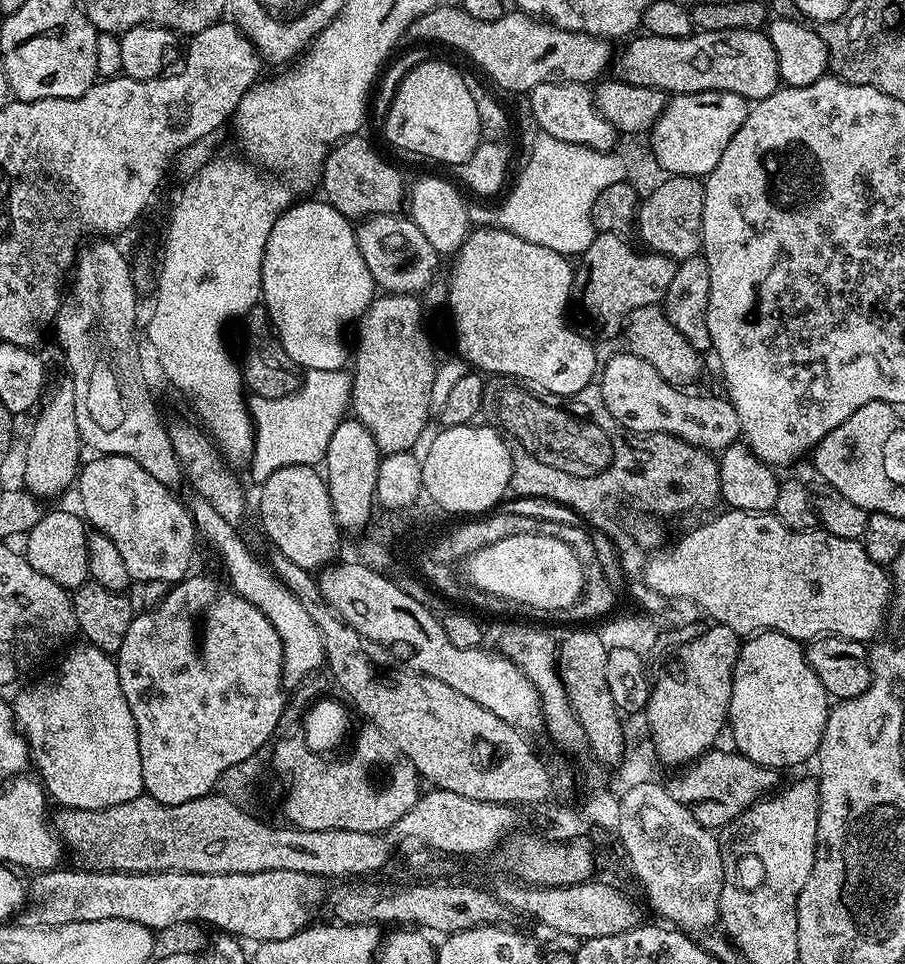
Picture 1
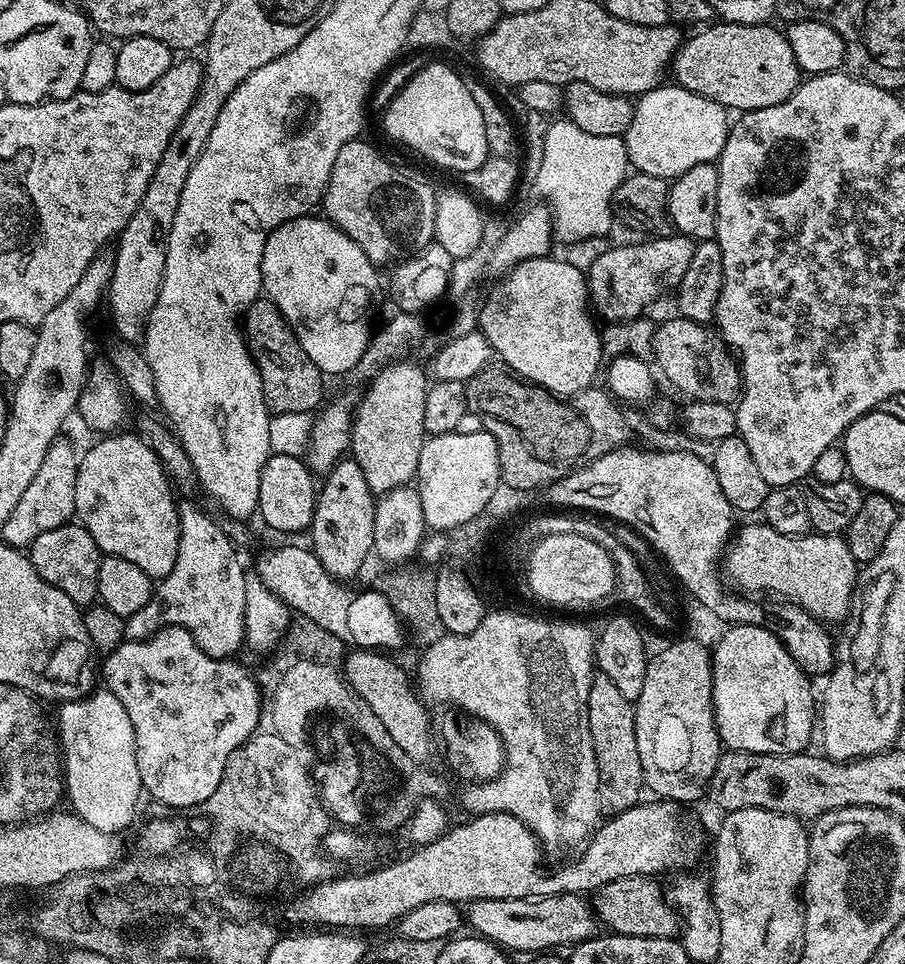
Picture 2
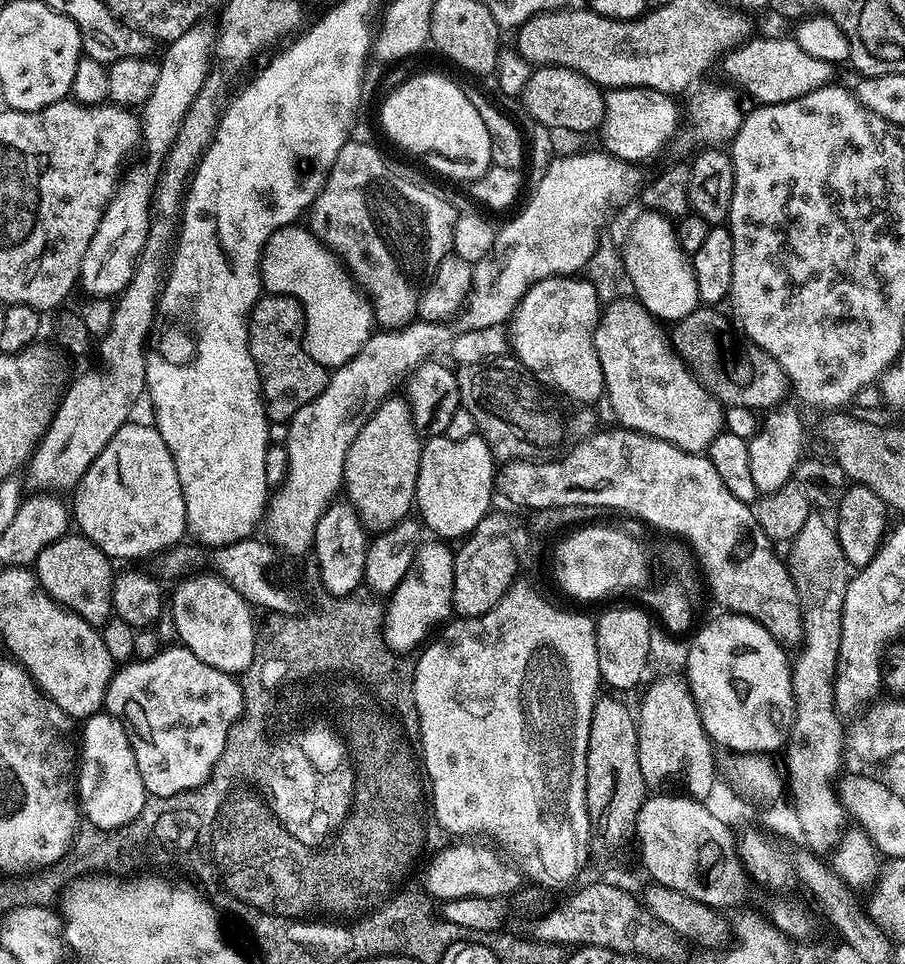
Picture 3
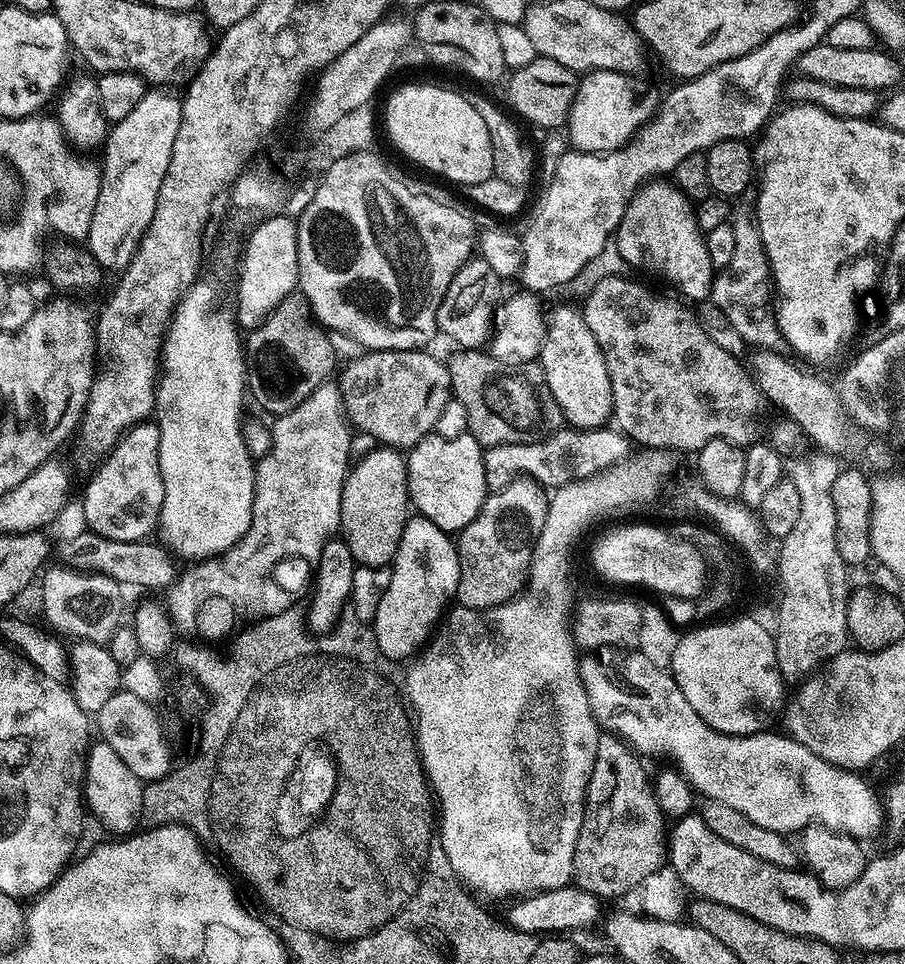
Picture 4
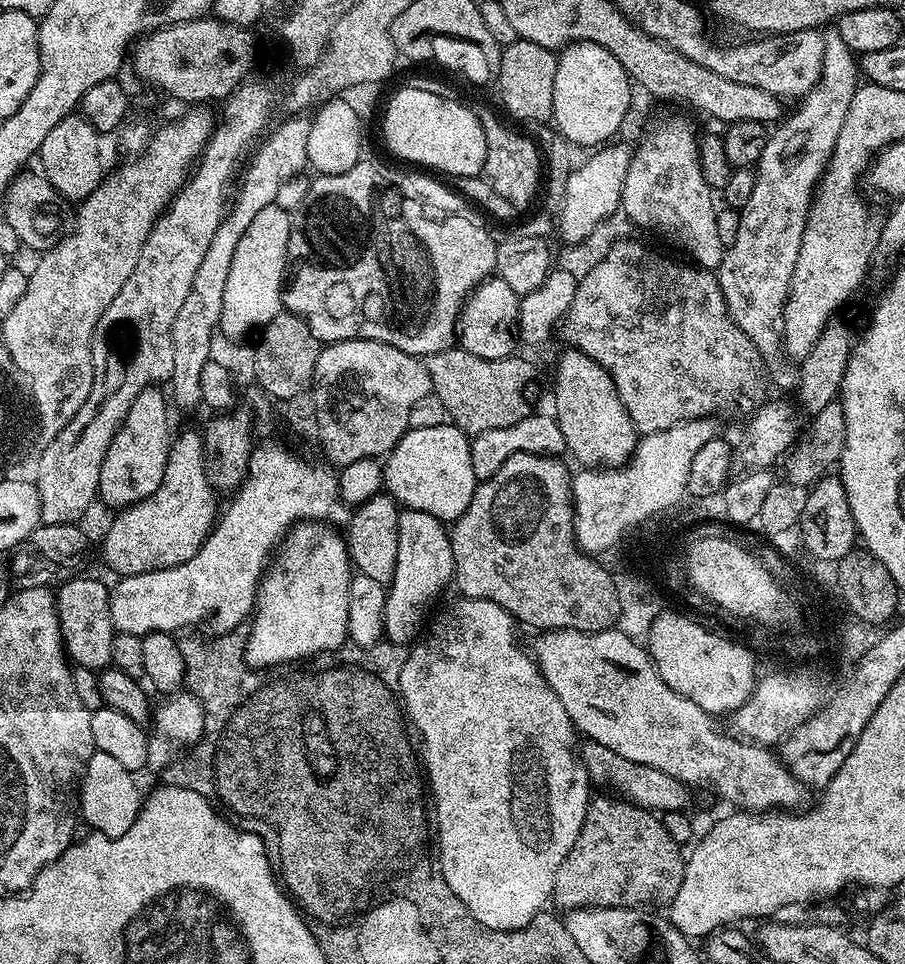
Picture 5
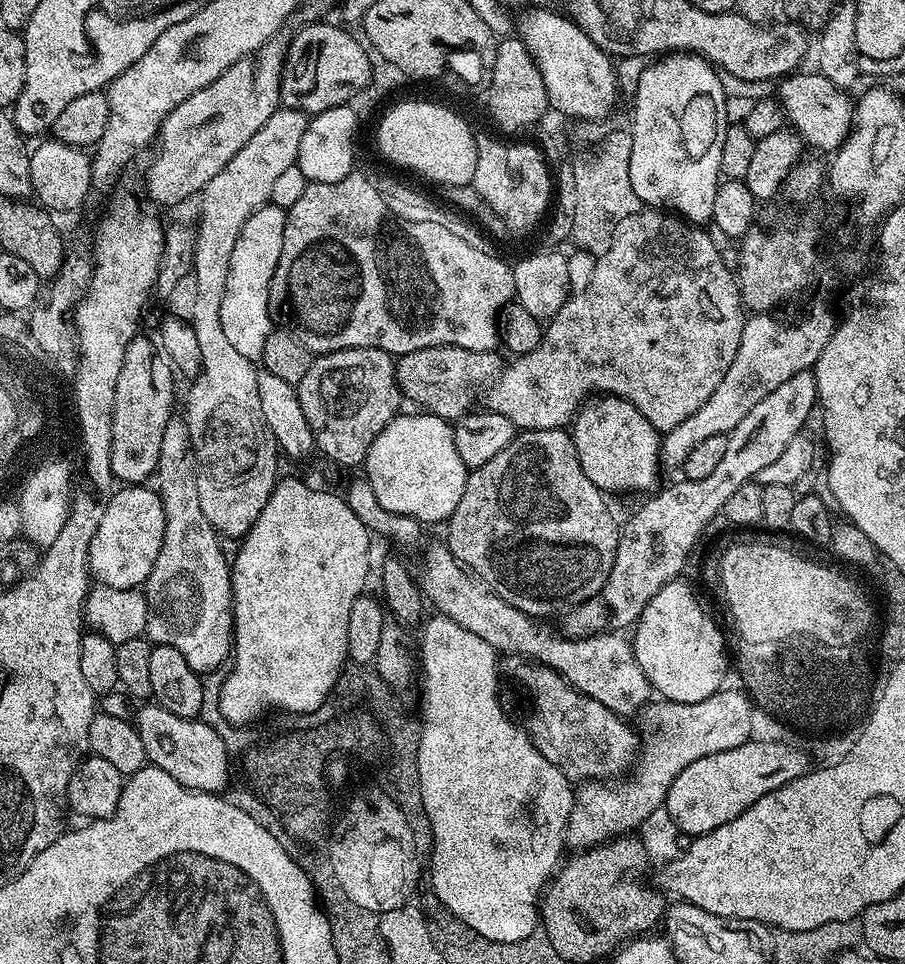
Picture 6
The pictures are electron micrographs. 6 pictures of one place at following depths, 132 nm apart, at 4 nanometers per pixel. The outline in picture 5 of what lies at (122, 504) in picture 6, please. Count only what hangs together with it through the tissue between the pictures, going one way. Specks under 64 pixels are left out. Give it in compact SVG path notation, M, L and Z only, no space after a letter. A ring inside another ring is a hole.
M199 431L175 437L162 486L150 498L117 511L104 536L104 560L117 577L176 568L194 558L208 539L217 519L216 496L204 462L204 442Z

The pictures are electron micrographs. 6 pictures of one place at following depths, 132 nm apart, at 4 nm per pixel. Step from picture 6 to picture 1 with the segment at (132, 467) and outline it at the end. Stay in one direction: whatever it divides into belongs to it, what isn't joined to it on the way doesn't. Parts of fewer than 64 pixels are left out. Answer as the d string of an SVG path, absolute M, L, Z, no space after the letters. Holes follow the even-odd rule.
M97 455L83 465L78 473L78 489L80 488L80 504L84 507L82 516L97 533L109 536L122 554L123 561L131 579L157 580L163 586L179 584L185 576L193 571L192 555L196 552L198 533L196 523L192 520L191 511L180 505L177 493L173 489L162 486L158 478L146 474L138 462L125 456Z

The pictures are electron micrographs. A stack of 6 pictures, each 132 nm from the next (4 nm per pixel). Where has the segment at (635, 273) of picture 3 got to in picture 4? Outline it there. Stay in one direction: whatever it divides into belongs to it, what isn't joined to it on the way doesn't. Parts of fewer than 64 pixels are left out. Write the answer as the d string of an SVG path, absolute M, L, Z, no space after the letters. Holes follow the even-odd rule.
M653 178L641 184L632 195L614 233L614 242L625 265L648 267L650 271L665 276L681 297L689 301L707 301L712 294L714 269L704 241L705 233L700 231L696 221L693 201L675 183L667 184L664 180L667 179Z

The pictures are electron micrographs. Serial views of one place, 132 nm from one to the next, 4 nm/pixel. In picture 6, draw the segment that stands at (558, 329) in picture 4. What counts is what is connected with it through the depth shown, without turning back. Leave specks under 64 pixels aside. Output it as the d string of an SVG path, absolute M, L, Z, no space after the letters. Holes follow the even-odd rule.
M593 395L581 404L570 425L570 435L576 447L578 462L582 462L582 474L586 474L586 478L590 478L590 482L594 482L594 486L598 486L601 492L648 494L657 487L656 479L660 476L660 468L662 469L662 436L630 401L623 400L621 396Z

